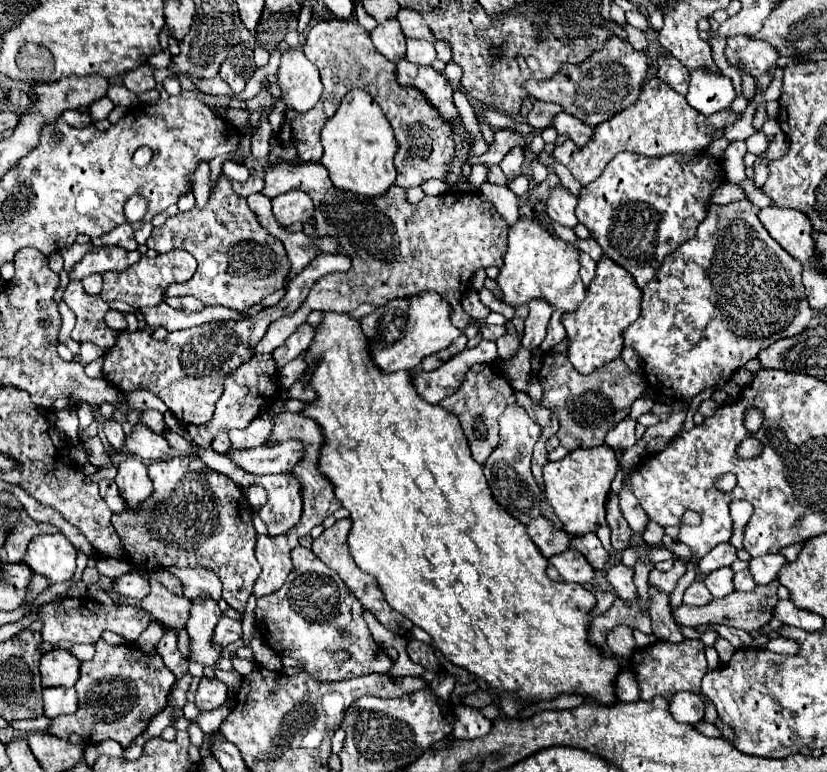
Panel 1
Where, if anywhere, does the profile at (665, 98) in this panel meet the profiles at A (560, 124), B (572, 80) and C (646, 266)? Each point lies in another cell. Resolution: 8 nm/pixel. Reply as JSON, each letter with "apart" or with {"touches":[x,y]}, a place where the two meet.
{"A":{"touches":[585,143]},"B":{"touches":[625,107]},"C":{"touches":[644,155]}}

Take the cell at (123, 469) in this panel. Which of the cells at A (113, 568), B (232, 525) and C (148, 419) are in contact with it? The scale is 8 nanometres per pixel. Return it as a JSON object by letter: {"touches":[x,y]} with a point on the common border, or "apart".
{"A":"apart","B":{"touches":[150,492]},"C":"apart"}

